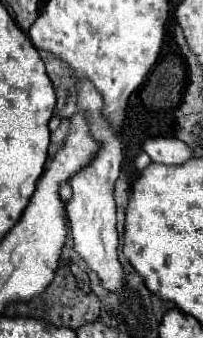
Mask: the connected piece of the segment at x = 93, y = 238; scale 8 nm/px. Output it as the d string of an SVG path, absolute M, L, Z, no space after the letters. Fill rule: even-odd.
M82 81L80 85L72 87L72 95L70 95L68 105L62 111L62 115L72 117L72 113L76 113L78 109L88 111L90 133L102 143L102 149L98 151L96 159L86 169L76 173L70 181L74 195L66 207L68 207L68 217L70 217L70 231L72 231L72 239L74 239L74 249L88 263L88 267L92 271L96 271L96 275L100 277L100 285L106 291L120 291L126 285L126 273L124 273L124 267L118 259L116 205L114 205L112 191L114 191L114 181L118 179L118 173L120 173L122 147L120 147L118 137L106 127L106 121L100 115L100 109L102 109L100 93L88 81Z

